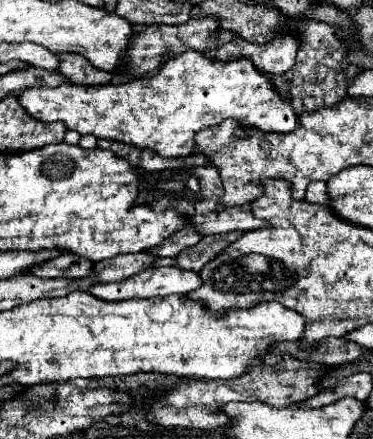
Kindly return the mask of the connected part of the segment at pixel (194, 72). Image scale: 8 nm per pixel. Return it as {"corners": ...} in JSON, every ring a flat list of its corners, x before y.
{"corners":[[192,49,168,59,152,77,146,75,132,83,32,87,22,91,18,101,38,121,64,121,68,129,80,135,92,133,100,139,114,139,140,149,150,147,164,157,190,155,196,147,194,135,228,117,268,133,290,133,296,129,298,119,292,97,280,95,272,87,270,77,258,71,250,59,238,57,222,63]]}

